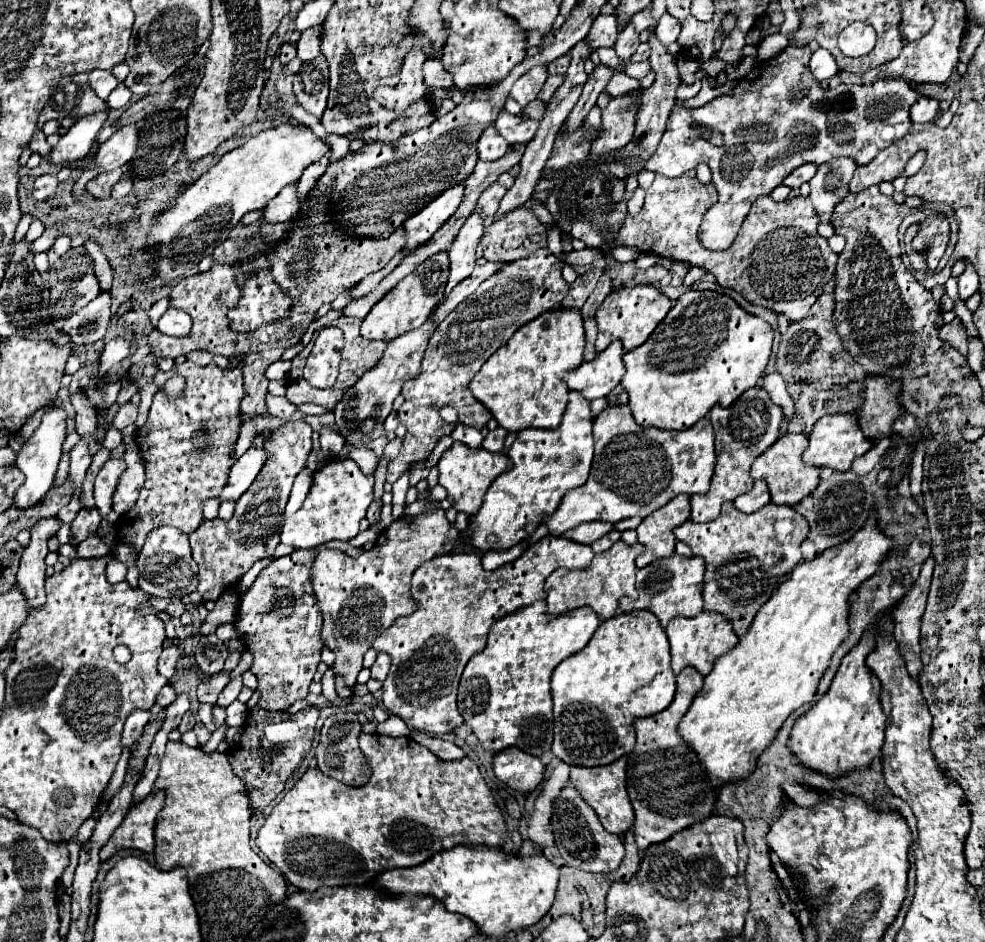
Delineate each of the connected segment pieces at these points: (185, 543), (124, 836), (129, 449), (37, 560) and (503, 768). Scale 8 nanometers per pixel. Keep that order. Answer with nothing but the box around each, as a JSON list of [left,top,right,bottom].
[[137,527,197,597],[101,791,163,861],[113,441,146,515],[17,517,61,609],[493,747,545,793]]

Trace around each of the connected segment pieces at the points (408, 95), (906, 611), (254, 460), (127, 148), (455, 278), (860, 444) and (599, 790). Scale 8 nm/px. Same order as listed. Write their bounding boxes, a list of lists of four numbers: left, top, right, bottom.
[[375,51,427,111],[893,555,935,679],[219,447,267,501],[95,125,139,171],[445,211,483,295],[803,413,873,471],[571,757,633,833]]

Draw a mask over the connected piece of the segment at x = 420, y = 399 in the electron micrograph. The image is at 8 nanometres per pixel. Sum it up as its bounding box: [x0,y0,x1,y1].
[387,249,569,483]

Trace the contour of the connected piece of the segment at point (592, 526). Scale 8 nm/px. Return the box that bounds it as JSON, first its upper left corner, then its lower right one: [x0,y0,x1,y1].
[561,523,613,545]

